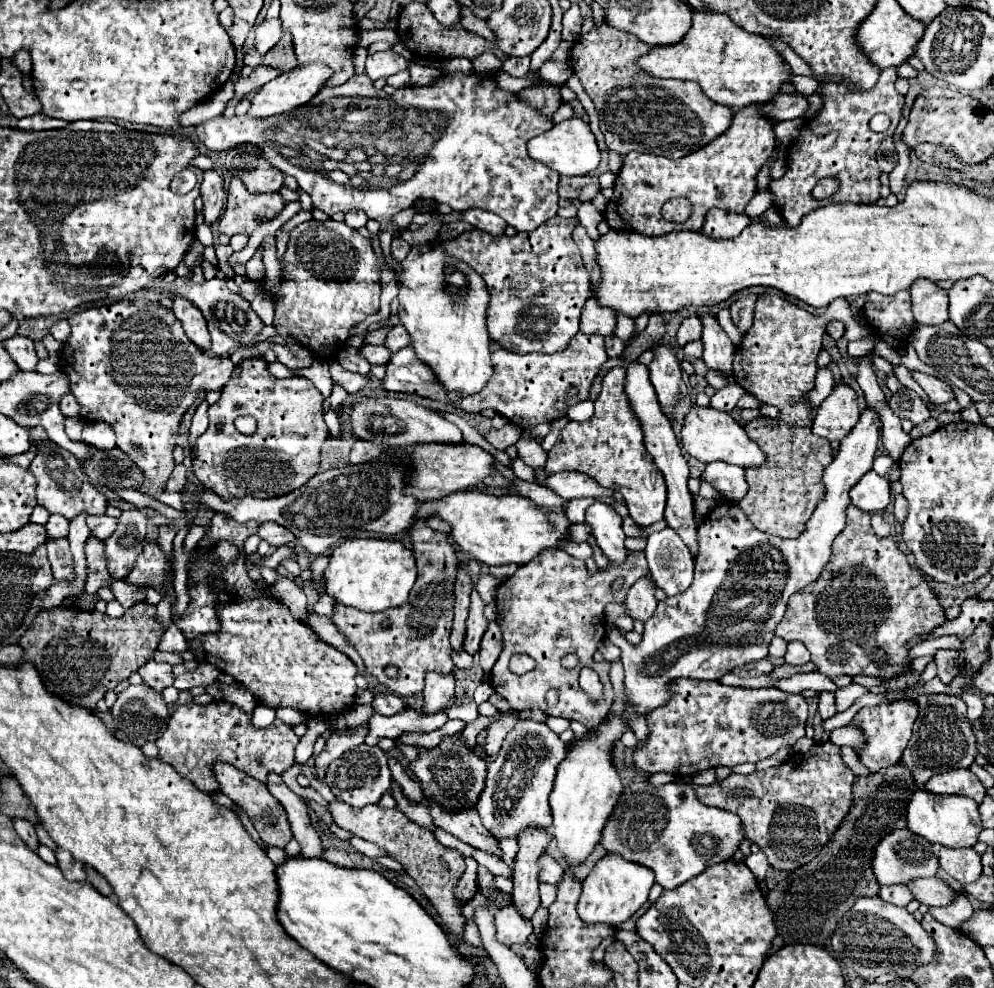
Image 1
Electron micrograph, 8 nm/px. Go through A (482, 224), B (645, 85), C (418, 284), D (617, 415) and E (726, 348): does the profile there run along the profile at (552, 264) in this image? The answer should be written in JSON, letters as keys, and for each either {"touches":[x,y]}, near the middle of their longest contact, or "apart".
{"A":{"touches":[489,233]},"B":"apart","C":{"touches":[483,281]},"D":"apart","E":"apart"}

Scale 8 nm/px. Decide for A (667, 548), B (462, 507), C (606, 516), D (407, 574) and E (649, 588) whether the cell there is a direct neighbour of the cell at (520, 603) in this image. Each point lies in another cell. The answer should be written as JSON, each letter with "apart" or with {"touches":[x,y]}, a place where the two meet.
{"A":{"touches":[647,562]},"B":{"touches":[538,553]},"C":{"touches":[622,559]},"D":"apart","E":{"touches":[633,584]}}

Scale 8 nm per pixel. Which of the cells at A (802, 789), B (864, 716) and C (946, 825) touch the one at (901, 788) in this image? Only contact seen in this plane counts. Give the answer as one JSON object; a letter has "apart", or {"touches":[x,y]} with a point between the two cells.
{"A":{"touches":[833,832]},"B":{"touches":[885,767]},"C":{"touches":[906,806]}}

